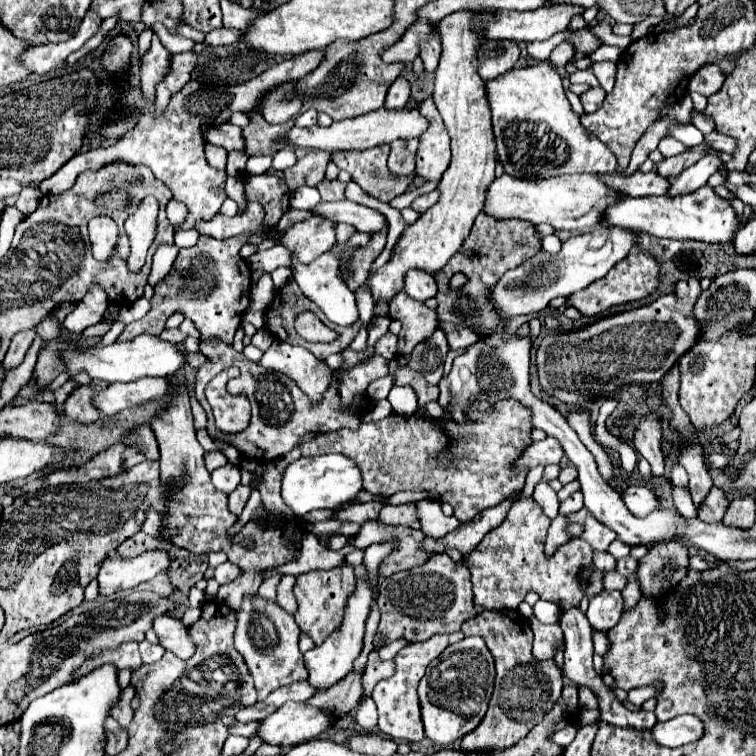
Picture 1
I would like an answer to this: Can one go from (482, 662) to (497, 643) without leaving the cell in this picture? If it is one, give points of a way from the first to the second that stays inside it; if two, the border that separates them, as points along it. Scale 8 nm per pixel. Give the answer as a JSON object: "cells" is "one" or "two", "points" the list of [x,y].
{"cells":"two","points":[[462,739],[474,731],[482,722],[484,715],[486,715],[495,681],[495,661],[486,642],[480,636],[465,636]]}

